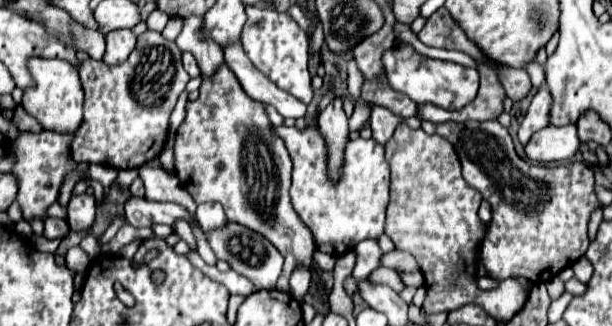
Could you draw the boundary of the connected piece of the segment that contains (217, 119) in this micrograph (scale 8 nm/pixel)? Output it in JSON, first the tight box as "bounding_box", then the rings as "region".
{"bounding_box":[174,64,314,292],"region":[[[222,64],[210,80],[202,80],[200,96],[194,102],[188,102],[186,118],[176,132],[174,166],[176,166],[176,176],[178,176],[180,184],[192,194],[196,204],[220,202],[228,220],[238,222],[238,224],[262,234],[266,240],[274,242],[276,250],[284,256],[284,268],[282,268],[282,274],[276,284],[278,290],[288,292],[288,280],[290,280],[294,268],[304,266],[304,268],[312,270],[314,238],[312,238],[308,226],[304,226],[304,222],[298,218],[296,210],[292,208],[290,196],[288,196],[290,172],[292,172],[292,160],[290,160],[288,148],[286,148],[284,140],[276,134],[274,124],[270,122],[270,118],[264,110],[264,104],[252,100],[242,90],[238,78],[226,64]]]}

